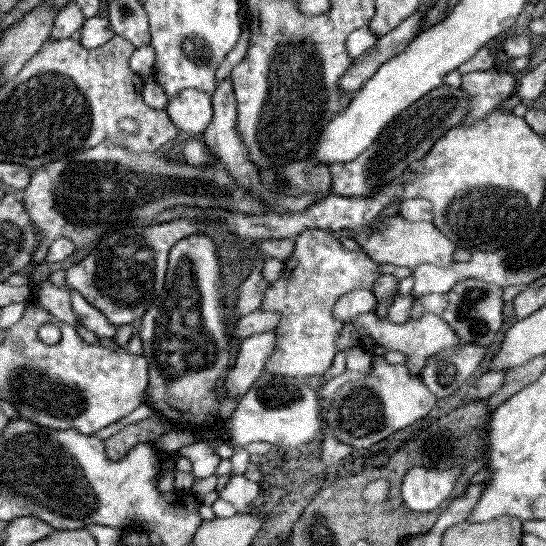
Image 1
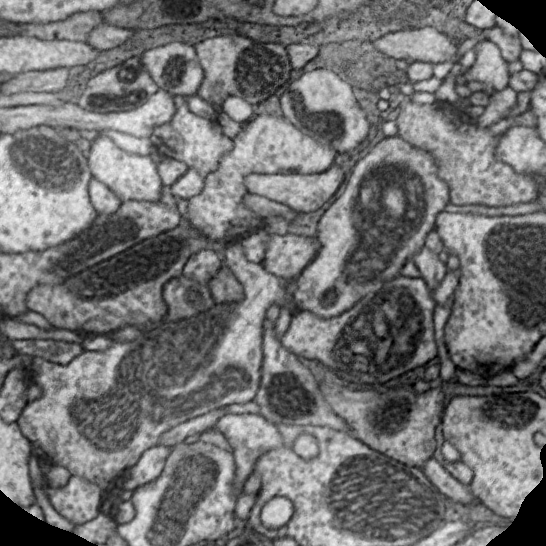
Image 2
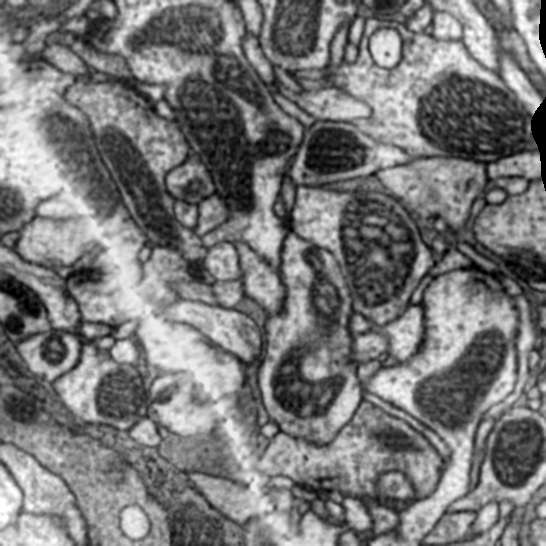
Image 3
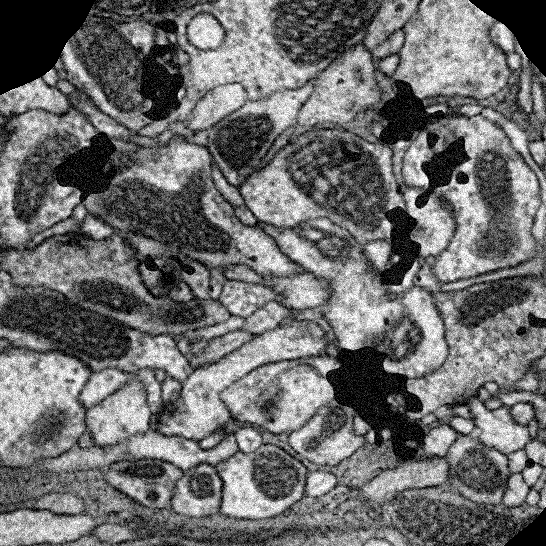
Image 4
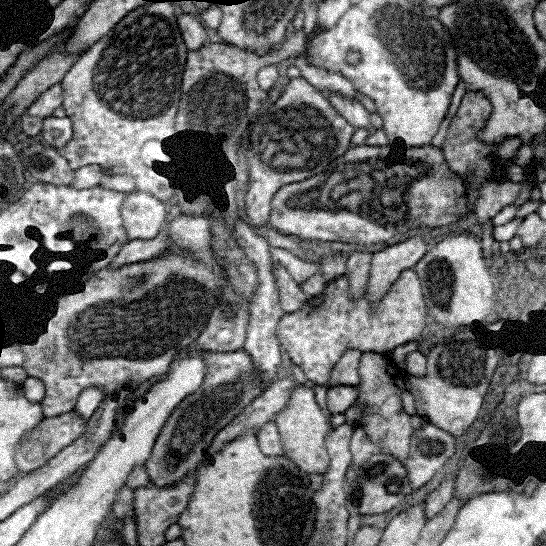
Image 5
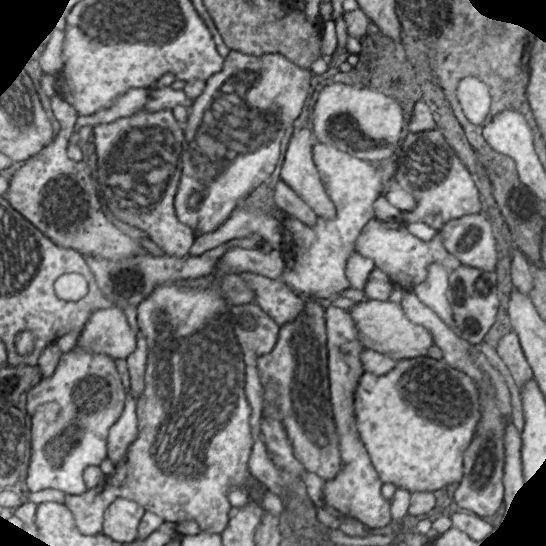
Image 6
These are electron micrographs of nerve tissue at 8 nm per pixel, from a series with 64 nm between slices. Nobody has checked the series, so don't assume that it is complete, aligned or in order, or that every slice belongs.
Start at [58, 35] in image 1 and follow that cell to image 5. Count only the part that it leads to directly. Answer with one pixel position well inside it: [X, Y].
[46, 106]

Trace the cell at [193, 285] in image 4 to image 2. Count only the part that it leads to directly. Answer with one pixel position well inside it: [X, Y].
[224, 287]

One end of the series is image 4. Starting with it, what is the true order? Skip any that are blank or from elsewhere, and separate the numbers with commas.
4, 3, 2, 6, 5, 1

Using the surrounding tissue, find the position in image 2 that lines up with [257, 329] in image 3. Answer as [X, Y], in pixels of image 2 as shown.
[322, 206]

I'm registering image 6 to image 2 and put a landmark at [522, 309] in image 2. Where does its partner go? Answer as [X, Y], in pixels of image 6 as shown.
[99, 32]

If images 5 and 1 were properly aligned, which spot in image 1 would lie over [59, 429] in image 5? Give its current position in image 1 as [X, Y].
[392, 6]

